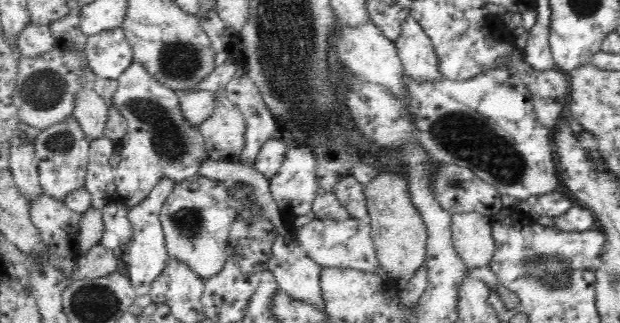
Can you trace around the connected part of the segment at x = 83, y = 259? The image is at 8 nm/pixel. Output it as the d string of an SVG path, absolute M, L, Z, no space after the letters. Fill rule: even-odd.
M99 241L79 256L71 281L97 279L114 273L117 269L117 260L113 250L108 250Z

